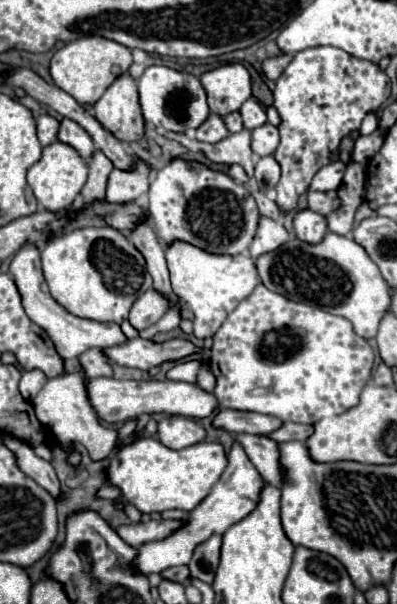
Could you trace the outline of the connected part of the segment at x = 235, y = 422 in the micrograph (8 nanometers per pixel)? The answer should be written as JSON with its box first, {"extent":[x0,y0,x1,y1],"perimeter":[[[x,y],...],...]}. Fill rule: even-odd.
{"extent":[213,409,281,435],"perimeter":[[[219,409],[213,417],[213,427],[229,431],[233,435],[239,433],[253,433],[253,435],[267,435],[281,425],[277,417],[261,415],[261,413],[247,413],[247,411],[233,411],[233,409]]]}

